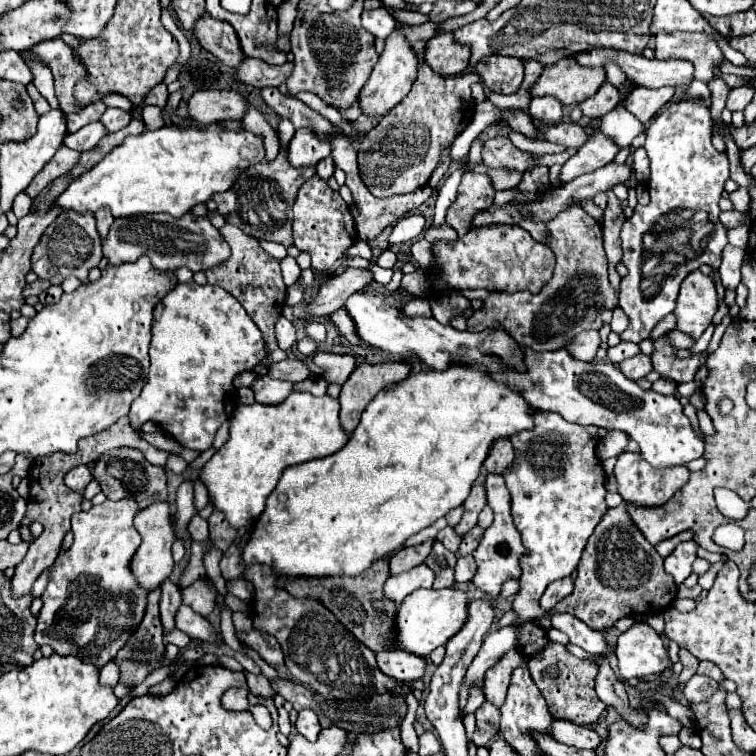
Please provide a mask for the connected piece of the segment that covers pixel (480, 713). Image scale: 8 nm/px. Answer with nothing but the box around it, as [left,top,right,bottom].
[472,702,500,746]

